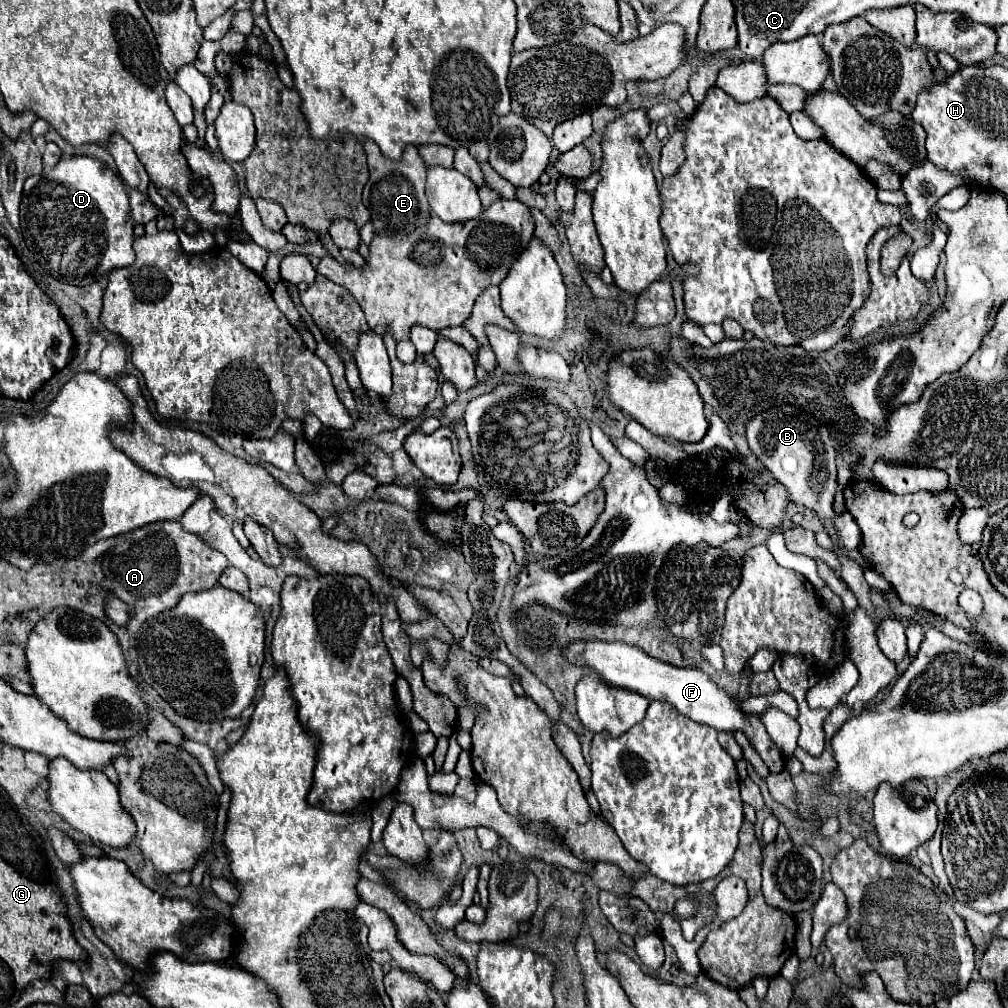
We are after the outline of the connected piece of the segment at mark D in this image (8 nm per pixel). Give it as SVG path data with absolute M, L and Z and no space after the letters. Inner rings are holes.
M92 157L60 159L54 169L32 175L24 183L20 225L26 247L54 279L86 287L112 269L134 263L132 213L124 181Z

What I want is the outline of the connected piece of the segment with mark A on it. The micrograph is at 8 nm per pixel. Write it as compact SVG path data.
M164 521L118 535L114 547L102 557L102 571L108 589L128 603L132 617L140 623L176 607L184 593L212 589L222 571L228 567L226 557L212 549L204 539L184 531L178 521Z

